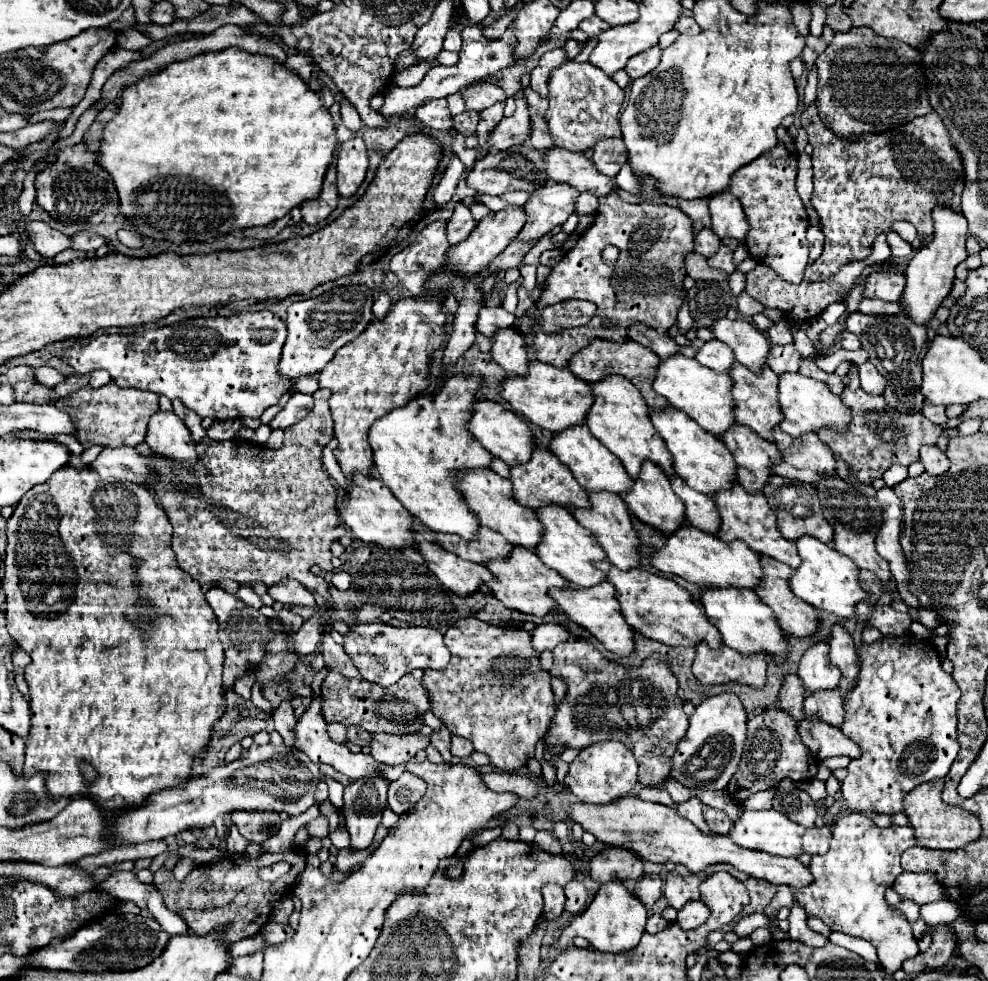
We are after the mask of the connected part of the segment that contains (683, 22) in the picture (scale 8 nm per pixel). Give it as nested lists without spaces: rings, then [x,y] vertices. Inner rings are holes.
[[[682,16],[678,22],[676,22],[676,30],[680,34],[700,34],[700,26],[696,24],[694,18],[690,16]]]

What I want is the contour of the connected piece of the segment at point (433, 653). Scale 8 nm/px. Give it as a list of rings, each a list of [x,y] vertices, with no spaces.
[[[396,626],[396,638],[346,638],[344,652],[350,656],[352,664],[360,670],[364,680],[382,688],[388,688],[416,668],[444,668],[450,658],[442,634],[430,626]]]

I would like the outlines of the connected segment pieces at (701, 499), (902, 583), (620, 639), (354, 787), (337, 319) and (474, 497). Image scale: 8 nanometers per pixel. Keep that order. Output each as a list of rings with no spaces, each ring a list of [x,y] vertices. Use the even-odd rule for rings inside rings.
[[[672,476],[672,488],[674,492],[684,500],[686,504],[686,518],[688,524],[694,528],[700,528],[702,532],[716,534],[720,530],[720,514],[716,508],[716,502],[712,496],[700,494],[684,484],[682,478]]]
[[[888,486],[878,490],[878,494],[876,494],[876,500],[882,506],[882,514],[884,514],[884,524],[882,524],[882,530],[878,532],[876,550],[882,558],[888,560],[902,600],[912,608],[920,608],[920,602],[916,602],[916,596],[910,594],[910,570],[906,566],[906,556],[904,556],[902,546],[900,546],[902,506],[898,502],[888,504],[886,496],[894,496],[894,490]]]
[[[602,582],[596,584],[592,588],[580,588],[580,590],[572,590],[572,588],[564,588],[564,590],[550,590],[554,602],[560,606],[560,610],[578,626],[582,626],[584,630],[588,630],[596,640],[600,640],[600,644],[604,644],[606,650],[618,654],[618,656],[630,656],[634,652],[634,630],[630,628],[630,624],[624,620],[622,612],[620,612],[620,604],[616,598],[616,588],[610,582]]]
[[[380,774],[346,786],[344,816],[350,832],[350,850],[364,850],[372,844],[386,808],[386,790],[388,782]]]
[[[366,286],[334,288],[318,298],[294,302],[286,316],[288,338],[282,348],[278,372],[288,380],[322,372],[322,368],[326,368],[326,364],[334,358],[336,350],[358,338],[372,322],[372,302],[372,292]]]
[[[468,470],[458,474],[456,486],[462,490],[468,506],[474,510],[482,526],[500,532],[514,546],[522,546],[532,552],[536,550],[536,544],[540,544],[540,538],[542,538],[542,524],[536,518],[534,510],[524,508],[512,498],[510,480],[500,478],[496,472],[490,472],[490,470]]]

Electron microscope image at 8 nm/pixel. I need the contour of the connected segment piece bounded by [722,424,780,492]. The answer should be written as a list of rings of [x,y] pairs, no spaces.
[[[734,424],[722,442],[732,452],[738,464],[738,482],[746,492],[762,492],[768,476],[772,476],[772,464],[780,462],[780,450],[776,444],[762,440],[756,432],[742,424]]]

